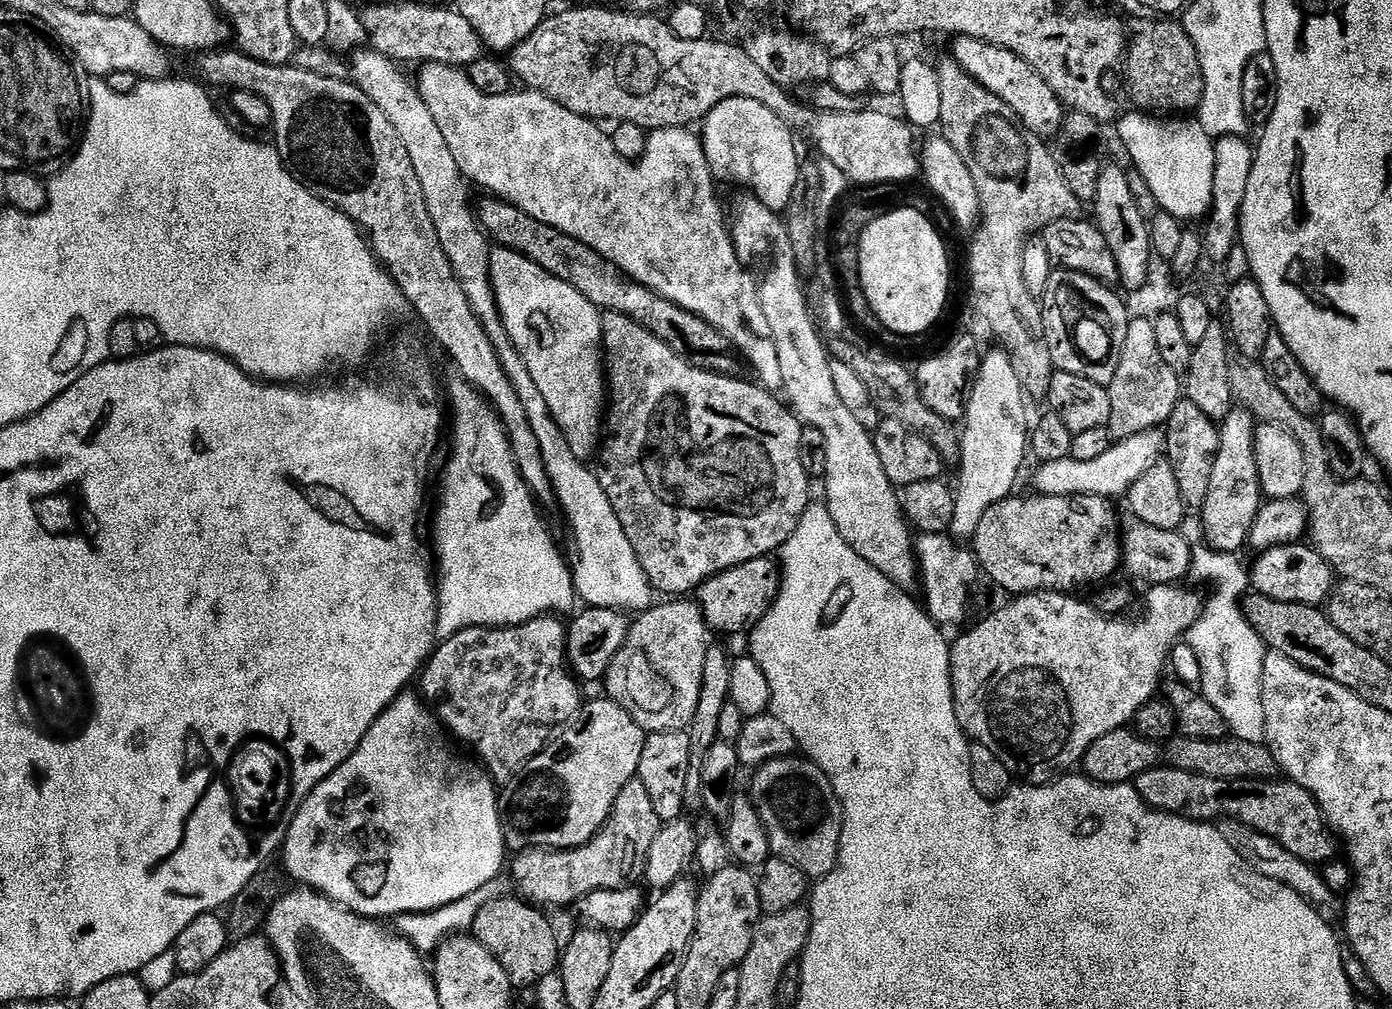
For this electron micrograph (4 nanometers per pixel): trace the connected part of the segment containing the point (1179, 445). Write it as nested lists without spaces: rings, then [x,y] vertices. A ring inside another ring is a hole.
[[[1187,398],[1174,406],[1174,414],[1170,414],[1164,432],[1166,461],[1174,470],[1174,478],[1178,478],[1178,490],[1182,490],[1182,498],[1189,509],[1204,507],[1206,494],[1210,491],[1210,474],[1214,474],[1214,462],[1218,458],[1219,441],[1217,421],[1208,418],[1201,407]]]

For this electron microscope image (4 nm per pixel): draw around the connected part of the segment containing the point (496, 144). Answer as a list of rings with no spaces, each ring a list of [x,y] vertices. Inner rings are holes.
[[[421,63],[419,65],[420,68],[420,84],[418,80],[418,91],[420,93],[421,98],[426,102],[426,106],[430,110],[430,114],[434,114],[434,122],[438,122],[438,130],[442,130],[442,138],[446,138],[446,146],[450,146],[450,154],[454,154],[454,162],[458,162],[458,170],[460,171],[460,175],[464,177],[465,181],[471,182],[472,180],[474,183],[477,184],[480,188],[489,188],[491,195],[493,197],[499,198],[501,200],[508,201],[509,204],[513,204],[515,208],[518,210],[522,210],[526,214],[530,214],[530,218],[538,218],[538,222],[546,222],[546,226],[554,226],[554,230],[562,230],[562,234],[570,234],[570,238],[574,238],[578,242],[582,242],[586,246],[590,246],[590,250],[594,250],[598,254],[602,254],[602,258],[606,258],[610,262],[614,262],[614,266],[618,266],[623,272],[630,277],[631,280],[636,281],[636,283],[641,284],[642,286],[646,286],[652,292],[657,292],[662,298],[666,298],[670,302],[674,302],[679,308],[682,310],[690,310],[694,313],[695,316],[698,318],[702,318],[706,322],[710,322],[710,326],[714,326],[725,336],[727,340],[731,340],[733,345],[738,349],[739,355],[743,357],[746,361],[747,367],[748,364],[750,367],[756,371],[755,379],[759,381],[763,387],[767,388],[769,392],[776,394],[783,389],[784,384],[782,380],[782,371],[781,371],[781,363],[778,362],[778,354],[776,353],[775,346],[772,343],[771,339],[764,338],[764,340],[759,340],[758,337],[755,336],[754,333],[751,332],[750,329],[744,325],[744,316],[740,313],[740,304],[736,299],[740,296],[740,271],[742,271],[742,265],[739,258],[736,256],[736,247],[733,244],[733,233],[730,231],[730,224],[729,221],[726,219],[724,221],[724,212],[720,209],[720,200],[716,197],[716,184],[712,179],[714,179],[714,173],[712,171],[712,167],[708,165],[708,159],[706,158],[706,154],[704,153],[704,142],[703,139],[699,135],[696,136],[692,133],[692,130],[689,130],[687,127],[682,128],[657,128],[655,130],[648,132],[648,145],[646,146],[646,150],[640,156],[639,160],[627,160],[626,158],[622,158],[622,154],[618,154],[618,150],[614,150],[614,146],[612,145],[612,138],[611,135],[607,131],[603,132],[601,125],[599,123],[593,122],[588,119],[586,116],[579,116],[578,114],[574,114],[570,110],[566,110],[561,104],[558,102],[554,102],[548,96],[544,96],[541,92],[534,92],[531,90],[513,90],[511,92],[507,92],[506,94],[502,94],[501,96],[491,96],[490,94],[486,94],[482,90],[478,90],[474,86],[474,82],[468,76],[467,71],[458,69],[458,68],[451,68],[448,64],[432,64],[432,63]]]

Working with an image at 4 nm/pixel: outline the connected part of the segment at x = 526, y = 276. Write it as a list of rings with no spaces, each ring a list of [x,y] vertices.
[[[509,248],[491,249],[488,273],[510,342],[514,342],[526,370],[530,370],[530,378],[534,378],[542,398],[546,398],[546,406],[566,442],[570,442],[570,450],[579,460],[591,461],[602,443],[602,417],[606,412],[601,309],[578,294],[574,286],[554,278],[533,260]]]

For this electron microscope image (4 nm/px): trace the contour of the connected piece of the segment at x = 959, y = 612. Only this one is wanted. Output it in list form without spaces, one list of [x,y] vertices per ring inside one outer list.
[[[948,534],[921,535],[915,541],[918,576],[922,581],[922,592],[928,595],[926,611],[937,624],[960,624],[968,616],[968,599],[972,596],[972,587],[982,573],[976,557],[963,543],[957,542]]]

